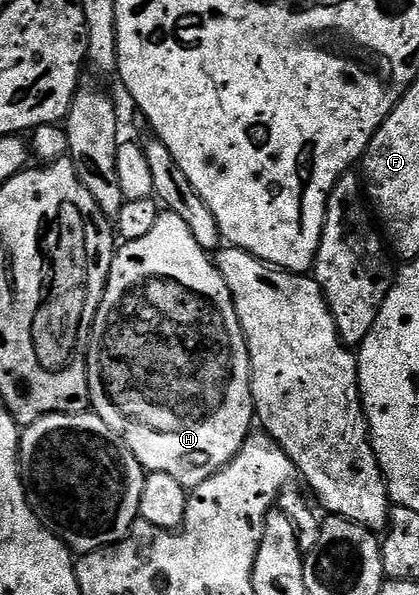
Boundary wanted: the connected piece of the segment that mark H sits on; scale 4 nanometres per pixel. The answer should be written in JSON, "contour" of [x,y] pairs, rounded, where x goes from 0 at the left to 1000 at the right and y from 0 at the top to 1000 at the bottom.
{"contour":[[[387,356],[377,363],[377,370],[368,376],[368,383],[358,383],[358,390],[348,390],[348,397],[339,397],[339,403],[320,403],[317,407],[296,407],[294,412],[267,429],[267,449],[258,459],[258,476],[248,486],[248,494],[234,503],[239,514],[215,534],[215,548],[220,541],[220,563],[210,568],[210,595],[205,593],[205,613],[210,617],[210,650],[215,652],[215,666],[220,674],[215,677],[217,687],[243,704],[255,716],[279,729],[301,746],[301,753],[310,753],[315,765],[329,771],[334,782],[353,793],[396,793],[406,800],[415,800],[415,807],[425,807],[425,813],[434,813],[442,820],[463,820],[473,813],[482,813],[492,807],[501,807],[501,800],[511,800],[539,780],[549,780],[549,773],[558,773],[558,766],[578,753],[578,746],[589,739],[592,731],[606,723],[606,684],[601,681],[601,620],[597,618],[597,598],[592,597],[592,580],[582,570],[582,560],[573,550],[568,538],[568,524],[558,518],[558,504],[549,497],[549,484],[539,484],[539,471],[530,471],[525,452],[516,449],[513,439],[501,432],[499,422],[482,417],[482,410],[473,410],[473,403],[463,403],[453,383],[444,383],[432,366],[413,360]]]}

